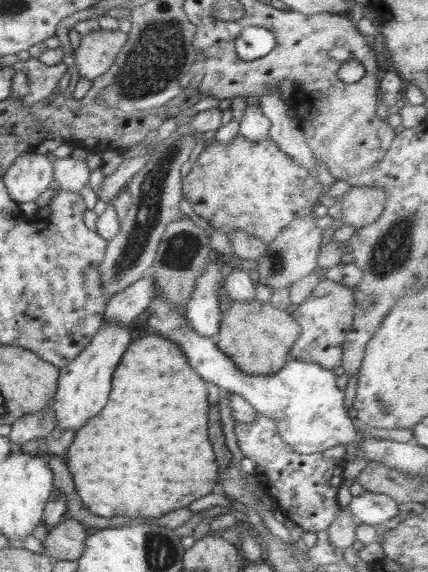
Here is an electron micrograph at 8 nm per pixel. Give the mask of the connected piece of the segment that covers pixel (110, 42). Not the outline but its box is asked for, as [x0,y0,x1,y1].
[74,29,127,81]

